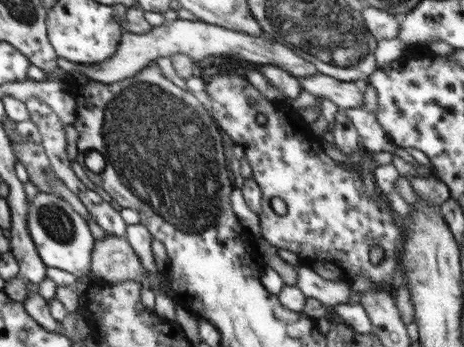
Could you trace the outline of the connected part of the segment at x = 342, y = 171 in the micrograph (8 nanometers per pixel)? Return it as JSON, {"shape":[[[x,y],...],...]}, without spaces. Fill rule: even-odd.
{"shape":[[[227,68],[210,78],[205,82],[204,89],[211,101],[210,115],[217,121],[217,128],[222,131],[227,143],[234,143],[244,149],[244,157],[252,169],[252,179],[258,184],[262,194],[261,213],[258,215],[262,237],[275,247],[296,253],[300,257],[301,265],[313,269],[325,281],[351,283],[359,275],[365,275],[375,287],[393,292],[393,276],[397,270],[401,270],[400,255],[405,237],[404,229],[393,218],[391,207],[384,196],[379,194],[375,198],[369,197],[362,177],[355,170],[333,161],[326,155],[323,139],[316,137],[302,121],[297,110],[291,108],[287,101],[265,98],[245,76]],[[274,197],[285,202],[285,215],[277,215],[273,211],[271,199]],[[373,247],[383,249],[383,258],[379,265],[373,265],[369,260],[369,251]]]}

